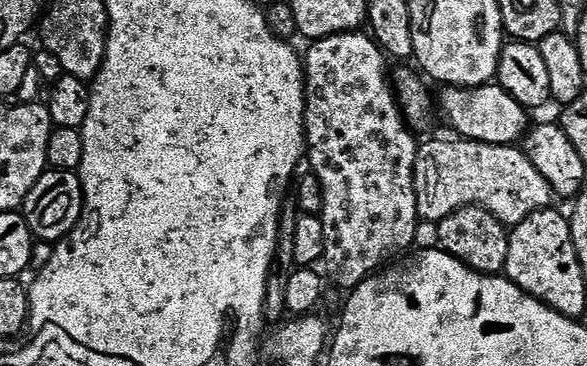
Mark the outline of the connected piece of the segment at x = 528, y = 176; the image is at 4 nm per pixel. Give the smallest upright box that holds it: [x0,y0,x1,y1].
[415,139,554,226]

